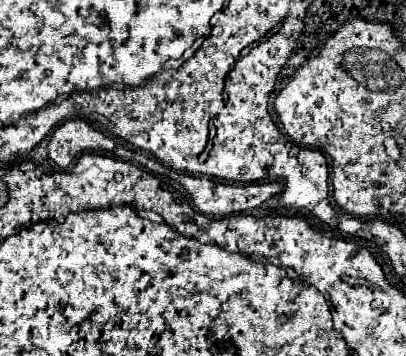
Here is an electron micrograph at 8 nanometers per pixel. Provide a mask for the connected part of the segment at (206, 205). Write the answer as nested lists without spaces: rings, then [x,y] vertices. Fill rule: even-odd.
[[[180,175],[180,185],[192,195],[194,205],[206,213],[216,217],[226,217],[232,213],[240,213],[246,209],[254,209],[262,205],[272,195],[282,191],[278,181],[272,183],[250,183],[250,185],[228,185],[218,183],[206,177]]]

